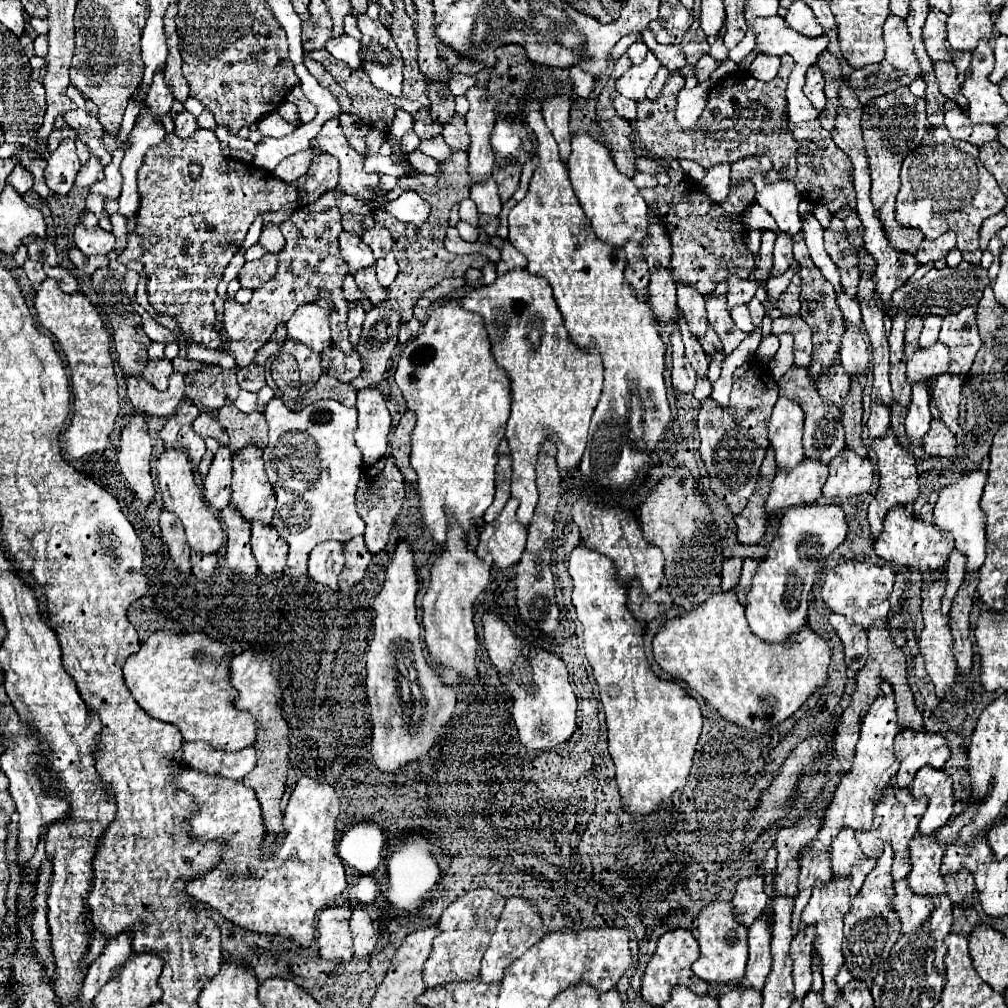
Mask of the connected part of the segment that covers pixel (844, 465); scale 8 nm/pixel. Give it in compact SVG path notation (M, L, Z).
M845 448L829 464L829 478L823 486L823 498L849 498L867 494L873 482L873 466L869 460Z

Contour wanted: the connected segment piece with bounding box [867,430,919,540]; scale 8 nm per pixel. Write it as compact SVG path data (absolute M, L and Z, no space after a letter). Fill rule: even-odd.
M889 430L883 438L873 440L873 450L877 454L877 466L879 466L879 476L881 476L881 486L877 490L875 500L869 504L869 526L871 526L871 538L875 540L881 534L883 528L883 518L893 506L907 506L919 496L919 486L917 486L917 468L915 460L911 454L907 454L899 442L893 436L893 430Z

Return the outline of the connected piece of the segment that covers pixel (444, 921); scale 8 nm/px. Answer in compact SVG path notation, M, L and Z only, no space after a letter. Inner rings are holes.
M487 888L465 892L447 906L437 922L441 934L433 940L433 950L423 968L423 982L427 984L427 988L437 988L449 982L467 982L479 976L481 958L485 954L485 950L481 950L479 954L479 934L489 934L491 920L497 920L501 916L503 906L505 898Z

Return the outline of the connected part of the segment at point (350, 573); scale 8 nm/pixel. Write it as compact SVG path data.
M355 536L353 540L343 544L345 550L345 568L339 574L339 588L349 590L363 580L363 574L371 562L371 554L365 548L363 536Z

